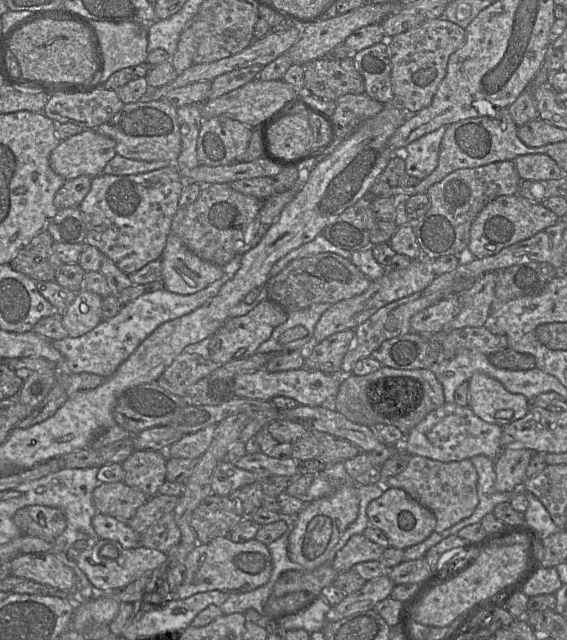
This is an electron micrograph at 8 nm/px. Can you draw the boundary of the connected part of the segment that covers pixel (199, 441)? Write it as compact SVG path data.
M211 424L204 429L184 435L164 452L166 458L198 460L210 447L217 425Z

